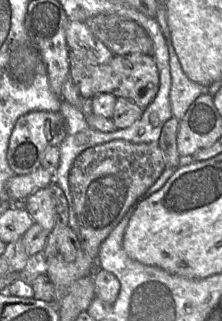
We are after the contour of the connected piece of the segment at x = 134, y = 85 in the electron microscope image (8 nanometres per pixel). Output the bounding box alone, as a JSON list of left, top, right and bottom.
[69,52,159,109]

